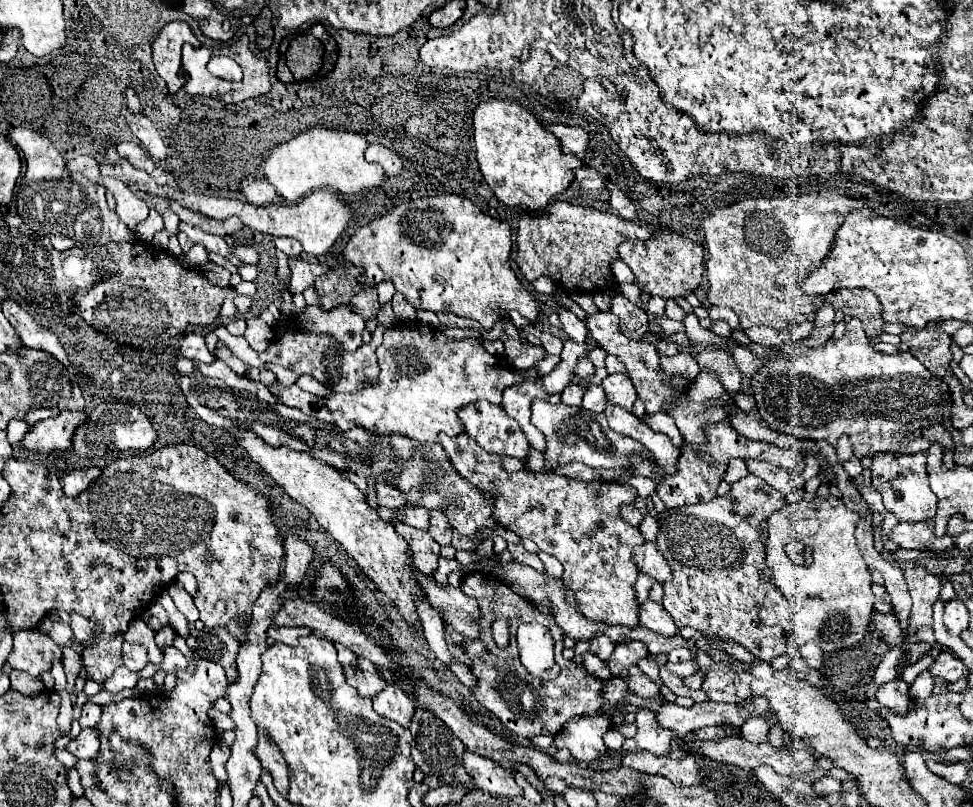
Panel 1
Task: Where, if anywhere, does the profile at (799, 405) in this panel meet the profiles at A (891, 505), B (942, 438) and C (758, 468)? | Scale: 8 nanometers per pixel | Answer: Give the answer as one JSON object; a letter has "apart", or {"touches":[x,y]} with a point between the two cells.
{"A":{"touches":[898,453]},"B":{"touches":[927,427]},"C":"apart"}

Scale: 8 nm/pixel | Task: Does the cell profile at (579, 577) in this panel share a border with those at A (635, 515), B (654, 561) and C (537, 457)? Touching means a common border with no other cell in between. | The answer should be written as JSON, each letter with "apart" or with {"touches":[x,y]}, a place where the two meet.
{"A":{"touches":[621,516]},"B":{"touches":[634,555]},"C":{"touches":[533,471]}}

